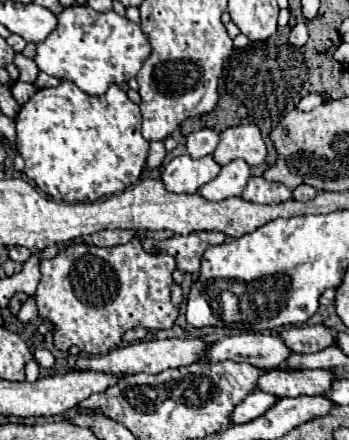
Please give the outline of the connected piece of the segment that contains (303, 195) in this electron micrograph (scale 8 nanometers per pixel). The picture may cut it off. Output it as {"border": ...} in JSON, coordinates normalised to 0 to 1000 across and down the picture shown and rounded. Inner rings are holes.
{"border":[[[877,418],[854,423],[848,432],[837,432],[837,450],[854,455],[854,459],[883,459],[883,455],[894,455],[905,441],[911,441],[911,432],[894,427],[894,423],[877,423]]]}

